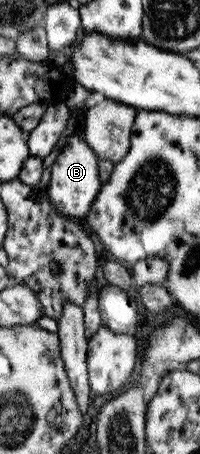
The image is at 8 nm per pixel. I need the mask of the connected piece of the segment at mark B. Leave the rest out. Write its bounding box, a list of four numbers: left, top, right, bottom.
[45,132,102,222]

